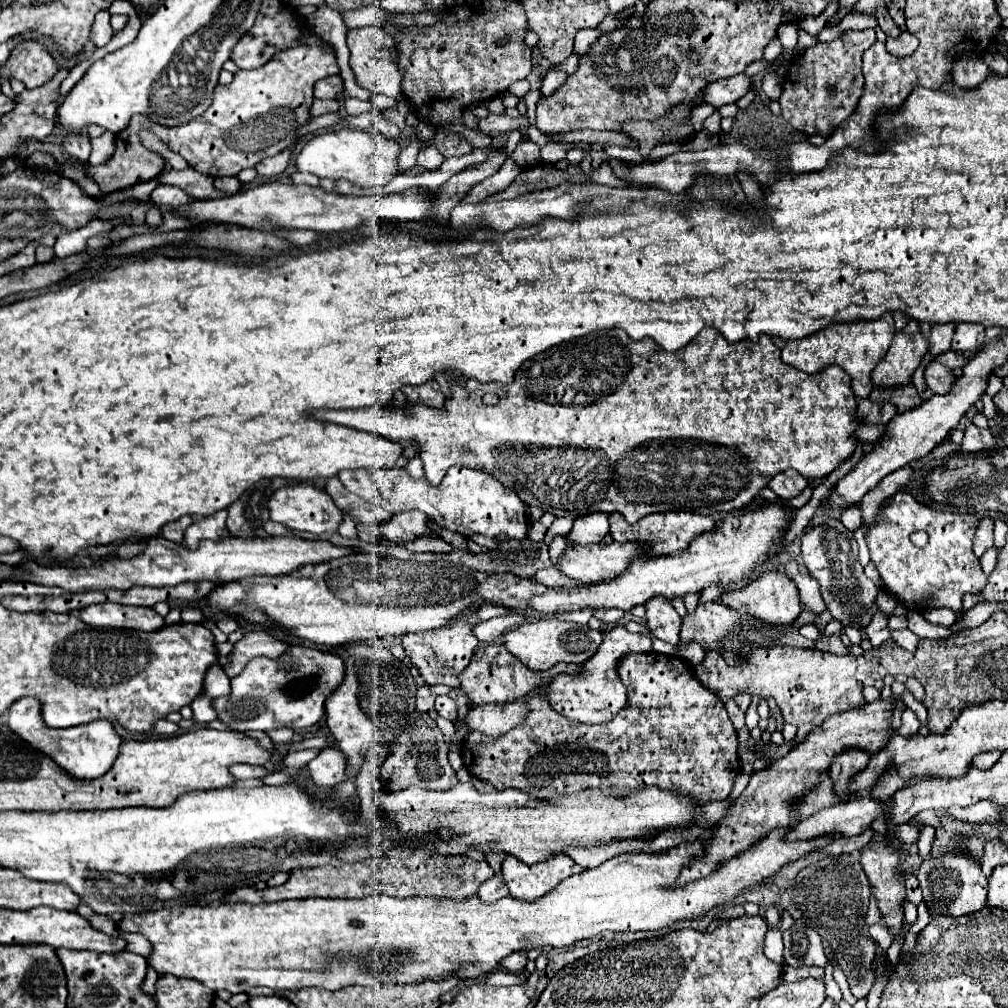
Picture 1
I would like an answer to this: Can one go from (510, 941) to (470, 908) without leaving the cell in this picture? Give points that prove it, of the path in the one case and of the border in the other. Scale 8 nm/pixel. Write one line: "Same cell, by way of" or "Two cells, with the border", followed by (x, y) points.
Same cell, by way of (510, 940)

